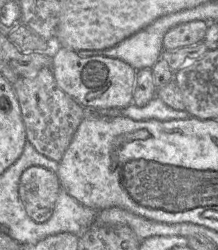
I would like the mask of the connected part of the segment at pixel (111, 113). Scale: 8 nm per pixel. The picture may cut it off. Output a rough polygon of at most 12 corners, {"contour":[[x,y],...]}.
{"contour":[[155,96],[147,105],[92,110],[104,117],[136,121],[178,120],[192,117]]}

